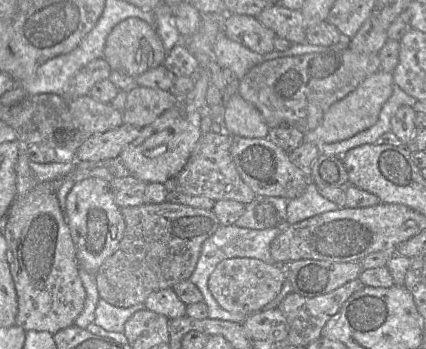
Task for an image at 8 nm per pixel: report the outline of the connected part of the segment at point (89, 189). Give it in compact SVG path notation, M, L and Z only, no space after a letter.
M99 177L76 182L67 195L64 216L80 267L94 275L117 250L126 228L121 208L115 203L109 182Z

